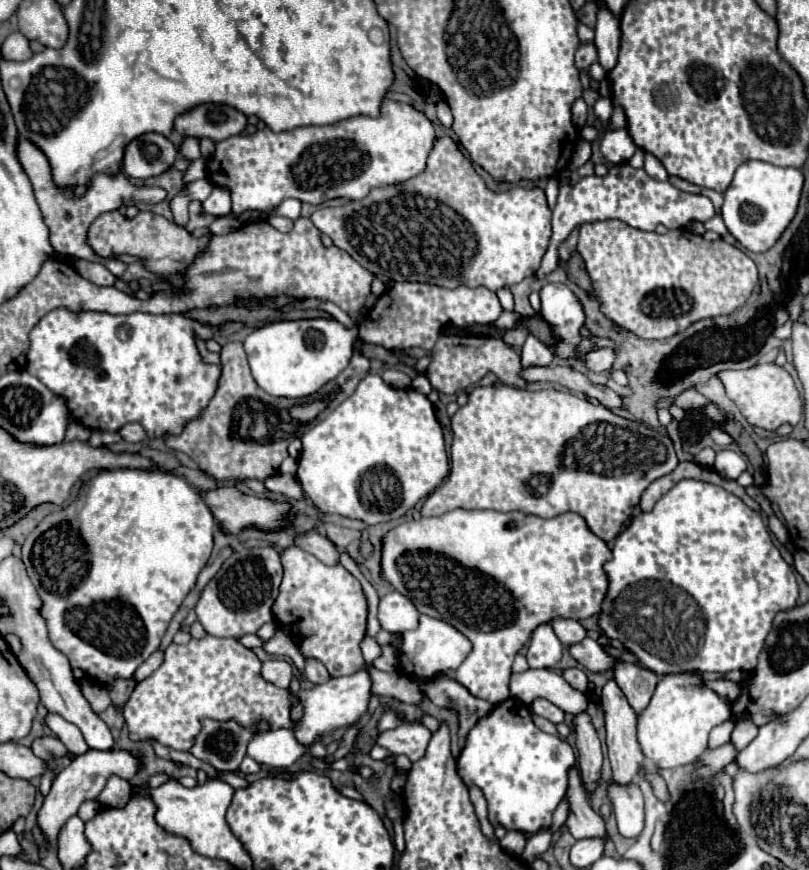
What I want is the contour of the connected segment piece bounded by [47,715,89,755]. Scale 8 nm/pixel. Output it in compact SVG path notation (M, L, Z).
M47 715L47 727L65 743L65 747L73 753L73 755L83 755L87 753L87 743L79 731L79 727L75 727L73 723L61 719L59 715Z

